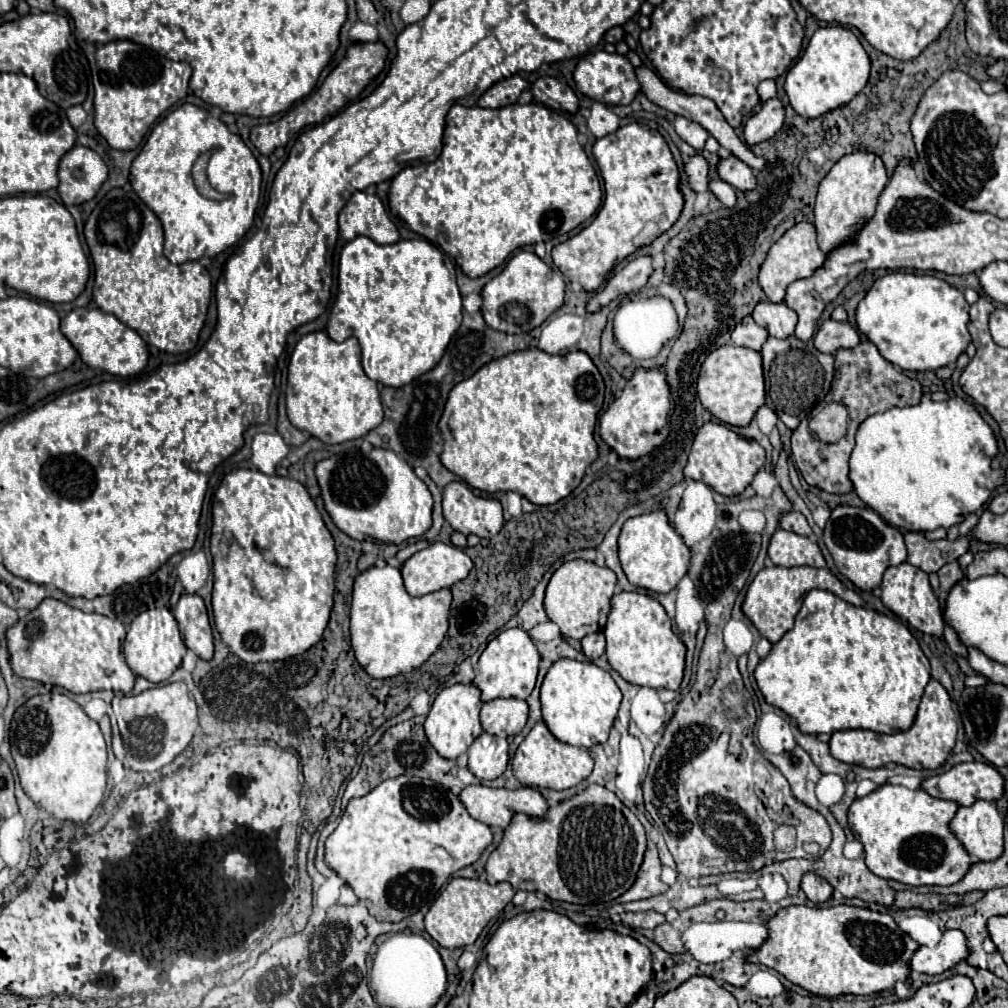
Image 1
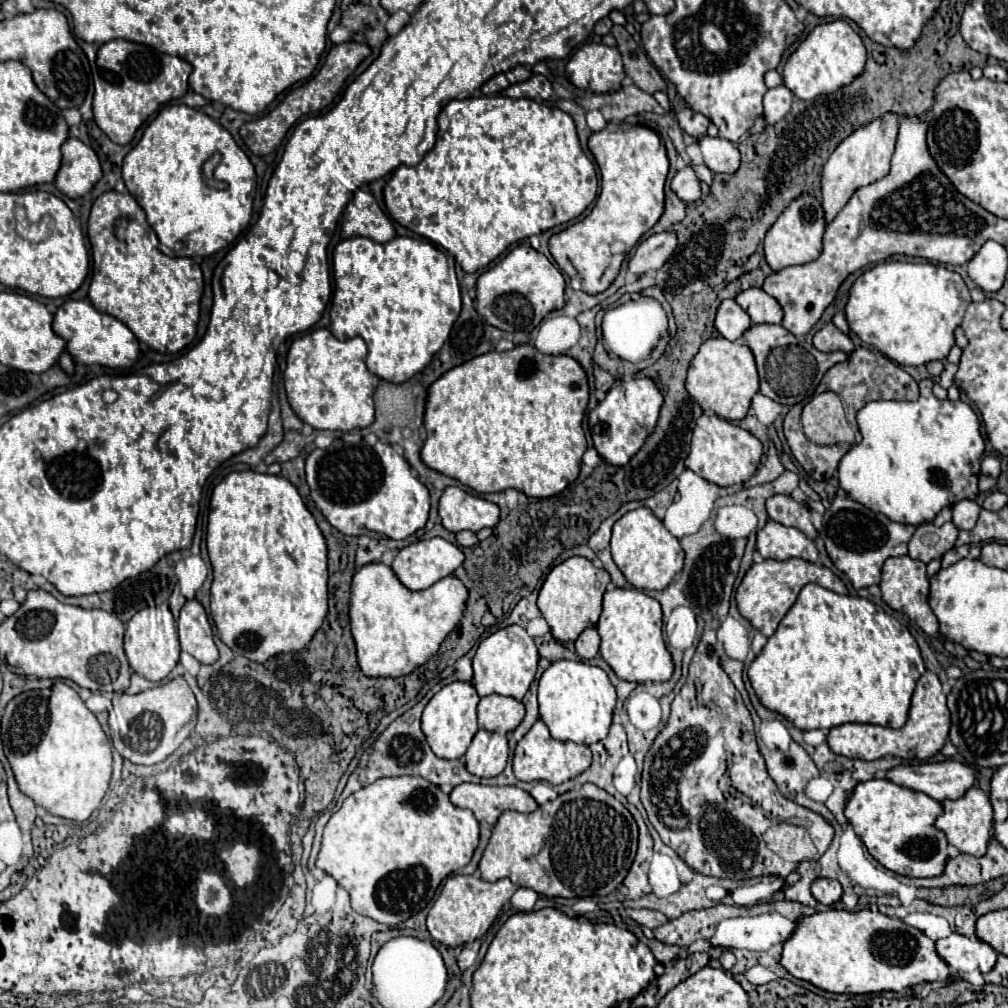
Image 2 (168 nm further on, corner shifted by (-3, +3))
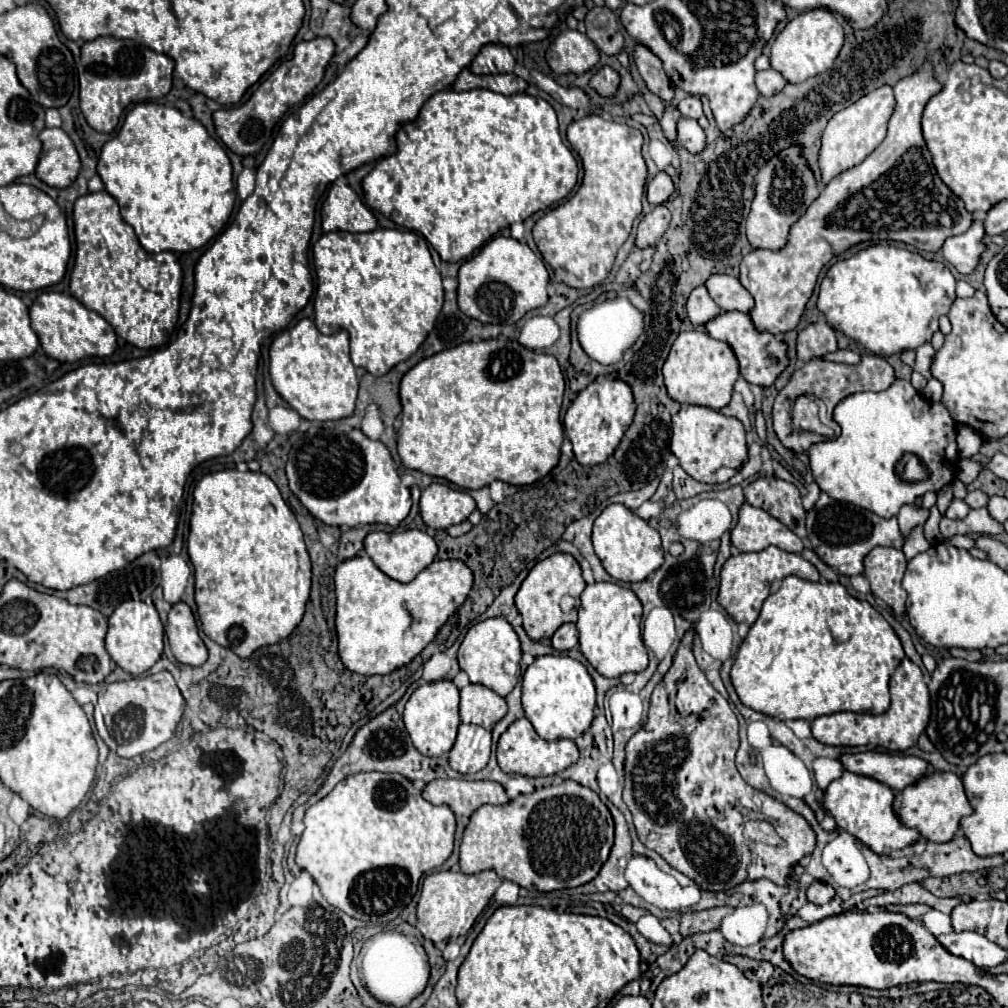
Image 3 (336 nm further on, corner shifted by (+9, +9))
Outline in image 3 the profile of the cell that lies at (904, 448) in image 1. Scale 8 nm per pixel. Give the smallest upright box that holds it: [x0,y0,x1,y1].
[808,379,958,519]

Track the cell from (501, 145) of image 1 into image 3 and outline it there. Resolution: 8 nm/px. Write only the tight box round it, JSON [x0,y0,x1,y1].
[362,89,578,263]

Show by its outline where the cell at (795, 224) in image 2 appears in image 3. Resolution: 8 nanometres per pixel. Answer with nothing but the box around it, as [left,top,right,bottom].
[746,147,820,251]

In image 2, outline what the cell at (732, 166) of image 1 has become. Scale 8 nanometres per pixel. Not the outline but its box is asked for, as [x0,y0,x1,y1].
[698,135,740,173]

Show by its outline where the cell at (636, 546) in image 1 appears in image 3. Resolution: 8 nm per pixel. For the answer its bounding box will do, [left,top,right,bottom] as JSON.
[592,505,664,583]

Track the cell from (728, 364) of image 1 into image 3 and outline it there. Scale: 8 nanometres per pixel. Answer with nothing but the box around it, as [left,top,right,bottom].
[662,329,740,411]

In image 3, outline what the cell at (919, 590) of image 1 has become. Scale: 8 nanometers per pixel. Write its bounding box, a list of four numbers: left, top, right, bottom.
[864,547,908,617]

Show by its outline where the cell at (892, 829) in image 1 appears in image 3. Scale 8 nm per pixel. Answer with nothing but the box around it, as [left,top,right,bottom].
[822,771,920,855]

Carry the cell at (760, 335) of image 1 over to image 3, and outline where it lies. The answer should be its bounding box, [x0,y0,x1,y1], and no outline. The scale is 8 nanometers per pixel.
[686,287,722,327]

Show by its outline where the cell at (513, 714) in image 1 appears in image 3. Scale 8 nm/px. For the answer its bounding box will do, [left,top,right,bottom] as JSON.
[460,685,506,731]

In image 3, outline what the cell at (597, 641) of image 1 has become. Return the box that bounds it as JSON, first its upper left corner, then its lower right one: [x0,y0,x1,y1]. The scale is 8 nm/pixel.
[552,623,578,651]

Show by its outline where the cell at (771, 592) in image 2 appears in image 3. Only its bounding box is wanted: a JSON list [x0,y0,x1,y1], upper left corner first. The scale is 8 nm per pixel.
[718,547,818,625]

